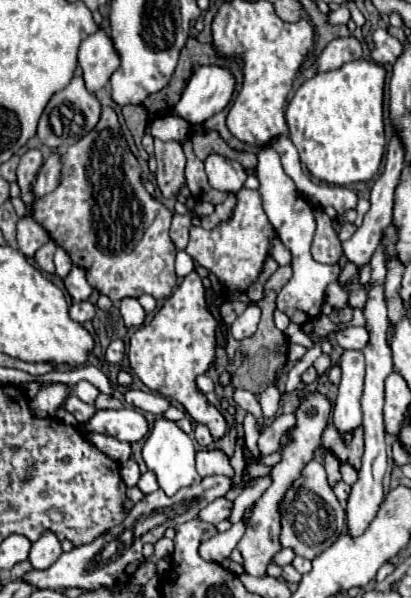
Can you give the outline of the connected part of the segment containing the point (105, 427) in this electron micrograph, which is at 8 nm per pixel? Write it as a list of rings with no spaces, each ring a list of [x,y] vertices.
[[[119,409],[119,411],[95,411],[95,415],[83,423],[83,431],[87,433],[101,433],[101,435],[109,435],[115,437],[119,441],[129,441],[135,443],[139,439],[143,439],[149,431],[149,425],[145,421],[145,417],[135,411],[135,409]]]

